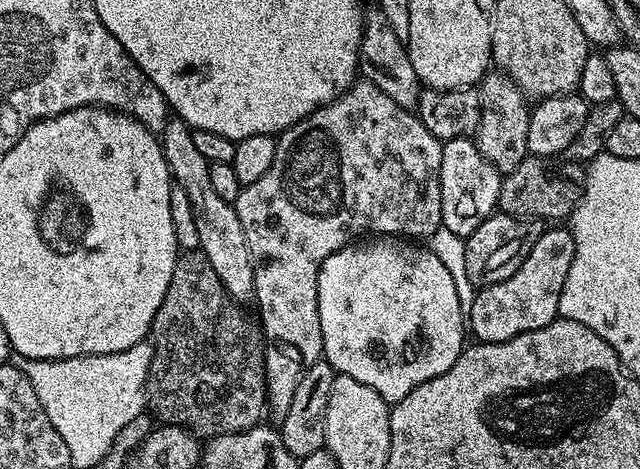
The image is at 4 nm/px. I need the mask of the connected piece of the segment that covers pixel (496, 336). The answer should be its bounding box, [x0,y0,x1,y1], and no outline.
[466,228,574,342]

